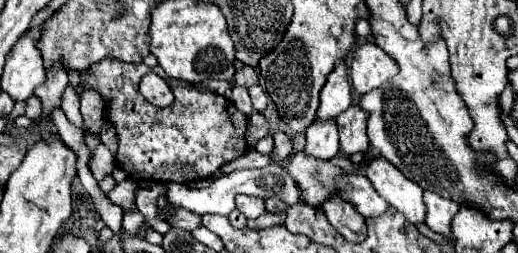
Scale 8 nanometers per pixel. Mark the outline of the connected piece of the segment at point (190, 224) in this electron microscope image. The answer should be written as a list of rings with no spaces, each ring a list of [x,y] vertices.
[[[176,211],[176,215],[170,217],[170,225],[172,227],[180,227],[180,229],[186,229],[186,231],[194,231],[196,227],[200,227],[200,217],[202,215],[192,215],[190,211]]]

